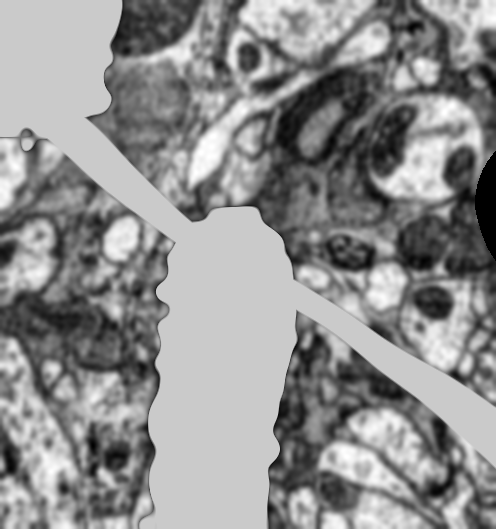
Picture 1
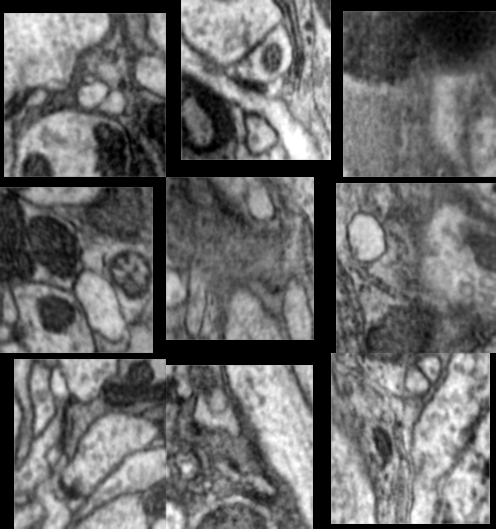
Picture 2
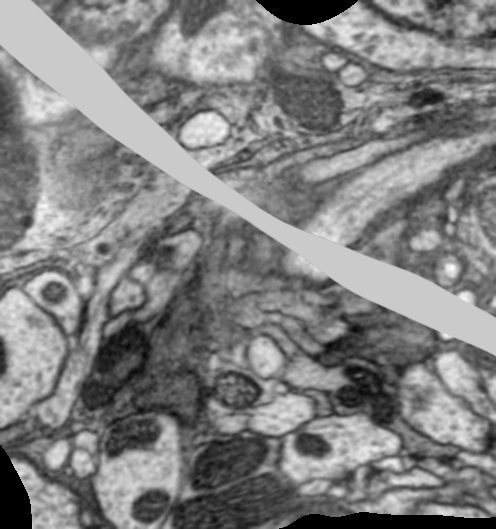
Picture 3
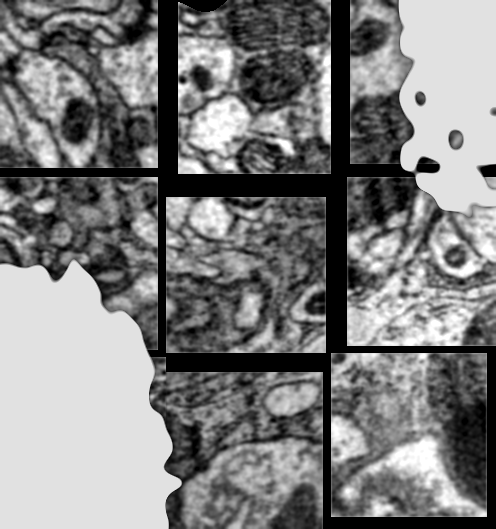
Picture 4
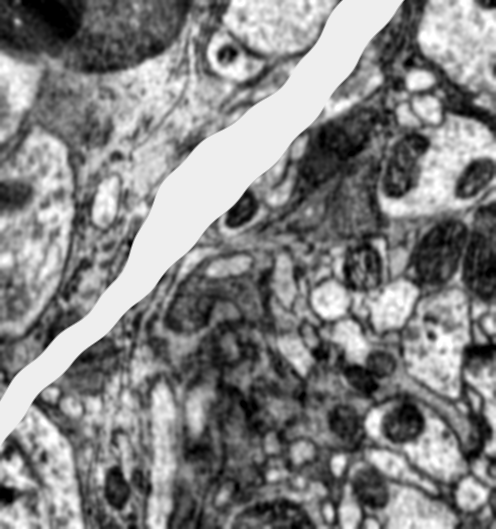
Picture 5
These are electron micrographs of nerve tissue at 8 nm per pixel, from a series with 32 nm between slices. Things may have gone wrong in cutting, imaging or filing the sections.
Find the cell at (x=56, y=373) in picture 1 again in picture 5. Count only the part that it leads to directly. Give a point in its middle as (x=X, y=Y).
(x=50, y=395)

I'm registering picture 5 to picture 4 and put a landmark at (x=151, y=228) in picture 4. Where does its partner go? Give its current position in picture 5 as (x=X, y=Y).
(x=298, y=355)

